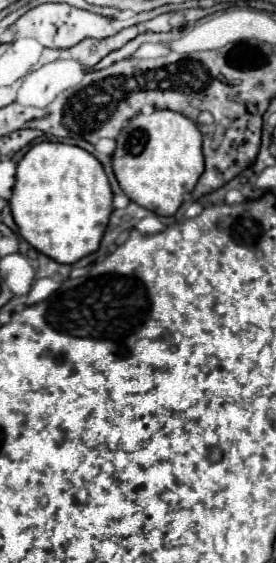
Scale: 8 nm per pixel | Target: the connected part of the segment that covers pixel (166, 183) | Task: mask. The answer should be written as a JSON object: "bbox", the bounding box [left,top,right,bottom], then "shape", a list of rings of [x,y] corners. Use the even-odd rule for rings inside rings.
{"bbox":[112,111,204,215],"shape":[[[154,111],[150,115],[136,115],[126,121],[122,133],[116,137],[116,151],[112,155],[112,169],[122,187],[122,191],[130,197],[130,201],[138,203],[154,211],[156,215],[174,215],[184,201],[184,195],[194,189],[198,177],[204,171],[204,155],[202,155],[202,133],[198,125],[176,113],[176,111]]]}

